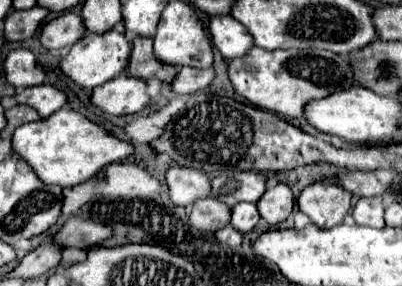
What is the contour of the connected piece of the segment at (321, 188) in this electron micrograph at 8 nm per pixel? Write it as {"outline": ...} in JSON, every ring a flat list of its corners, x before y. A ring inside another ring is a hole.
{"outline":[[312,183,308,185,300,197,298,207,304,215,310,217,320,229,330,229,342,223,344,215,352,207,352,195,348,195,342,187,334,183]]}

